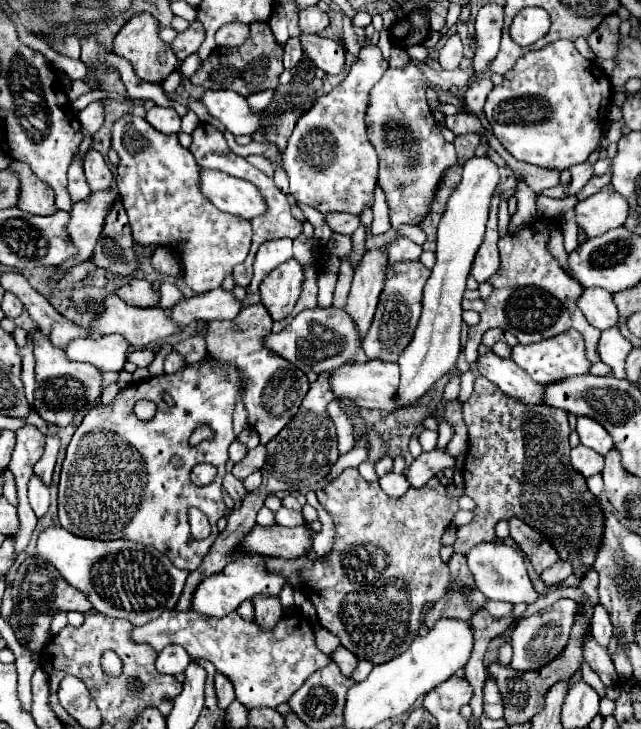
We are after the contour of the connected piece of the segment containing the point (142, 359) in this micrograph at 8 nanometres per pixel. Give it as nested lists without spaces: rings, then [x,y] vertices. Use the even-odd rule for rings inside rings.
[[[150,346],[150,348],[144,348],[144,350],[136,350],[136,352],[132,352],[128,360],[134,362],[138,368],[148,368],[148,366],[152,364],[154,356],[156,356],[156,352],[154,352],[154,348]]]

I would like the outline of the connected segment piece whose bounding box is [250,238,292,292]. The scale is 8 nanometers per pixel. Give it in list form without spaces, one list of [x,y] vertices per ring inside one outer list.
[[[280,238],[272,242],[264,242],[256,254],[254,262],[254,278],[250,282],[250,290],[256,292],[258,286],[262,284],[264,276],[272,272],[276,266],[284,264],[286,260],[292,258],[292,240],[290,238]]]

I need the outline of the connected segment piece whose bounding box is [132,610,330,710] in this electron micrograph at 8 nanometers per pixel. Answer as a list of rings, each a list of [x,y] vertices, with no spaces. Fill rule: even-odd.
[[[162,612],[160,618],[134,628],[134,642],[150,644],[156,652],[170,644],[182,646],[192,658],[210,660],[218,672],[226,674],[234,688],[236,700],[240,700],[246,708],[276,708],[286,704],[288,698],[304,684],[304,680],[328,666],[330,656],[322,654],[312,636],[312,626],[308,618],[294,612],[294,616],[284,616],[274,630],[264,632],[256,622],[244,622],[236,612],[224,618],[208,618],[198,612]]]

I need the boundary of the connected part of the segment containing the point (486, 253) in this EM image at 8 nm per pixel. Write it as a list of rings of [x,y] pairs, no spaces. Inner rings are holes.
[[[494,195],[492,198],[492,206],[490,206],[490,218],[488,218],[488,226],[486,226],[486,238],[474,258],[472,264],[472,276],[476,282],[486,282],[490,276],[496,274],[498,266],[500,266],[500,256],[498,256],[498,202],[501,195]]]

